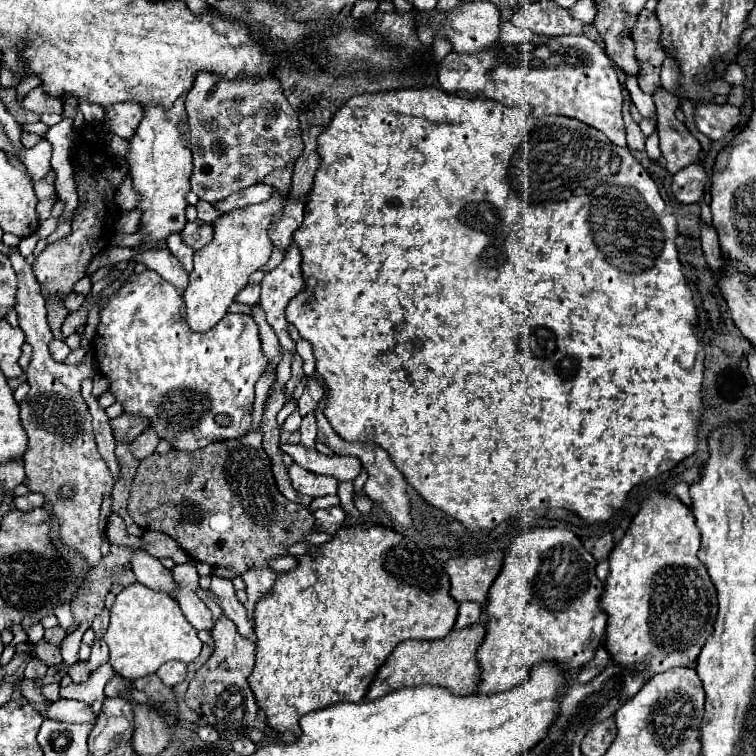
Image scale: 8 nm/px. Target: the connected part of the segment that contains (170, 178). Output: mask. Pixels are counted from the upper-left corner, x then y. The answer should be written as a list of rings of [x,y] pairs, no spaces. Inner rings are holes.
[[[184,95],[174,103],[172,109],[166,107],[144,107],[146,117],[142,119],[136,135],[130,139],[130,151],[126,155],[130,163],[130,175],[134,181],[134,189],[140,193],[142,209],[142,227],[146,233],[146,245],[156,245],[158,241],[166,241],[168,233],[180,233],[186,225],[184,209],[186,209],[186,193],[188,175],[192,173],[192,153],[186,147],[188,133],[184,133]]]

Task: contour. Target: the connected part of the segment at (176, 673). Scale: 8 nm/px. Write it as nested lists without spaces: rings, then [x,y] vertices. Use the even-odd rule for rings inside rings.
[[[168,661],[158,669],[156,675],[164,681],[164,685],[174,687],[186,679],[186,665],[182,661]]]

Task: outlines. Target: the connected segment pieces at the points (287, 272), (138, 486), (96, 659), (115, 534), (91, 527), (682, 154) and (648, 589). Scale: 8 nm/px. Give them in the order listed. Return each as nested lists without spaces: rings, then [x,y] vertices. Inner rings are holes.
[[[290,245],[290,249],[288,249],[286,255],[284,255],[284,261],[282,261],[274,271],[270,271],[270,273],[264,275],[260,287],[262,287],[260,305],[262,305],[262,309],[266,311],[266,319],[268,319],[268,323],[272,325],[272,329],[276,331],[276,337],[278,337],[280,347],[282,347],[282,363],[278,365],[278,373],[276,373],[276,375],[278,375],[278,383],[276,383],[276,385],[280,387],[280,385],[284,385],[284,383],[290,379],[290,363],[292,363],[292,355],[294,355],[294,341],[292,341],[290,335],[288,335],[288,321],[286,321],[284,309],[286,309],[288,301],[290,301],[296,293],[300,293],[302,287],[304,287],[304,277],[302,277],[302,269],[300,269],[300,249],[298,249],[296,245]]]
[[[250,431],[232,441],[210,443],[194,453],[182,453],[176,449],[166,455],[152,453],[148,459],[140,461],[136,471],[128,499],[128,515],[142,529],[170,535],[190,559],[208,563],[210,567],[234,567],[236,575],[254,565],[266,567],[266,559],[286,555],[286,547],[304,541],[314,527],[312,513],[304,505],[288,501],[278,491],[270,469],[270,459],[262,449],[260,431]]]
[[[98,637],[95,644],[91,647],[91,655],[88,660],[90,663],[90,671],[94,671],[96,665],[104,663],[104,661],[109,660],[109,649],[106,643]]]
[[[112,513],[108,517],[108,525],[106,525],[106,537],[110,543],[114,545],[136,545],[136,547],[142,547],[144,541],[142,537],[134,537],[134,535],[128,535],[126,533],[126,525],[122,521],[120,515]]]
[[[18,251],[10,255],[10,261],[18,277],[14,309],[18,313],[20,329],[24,331],[26,341],[34,347],[30,365],[24,371],[30,391],[20,403],[22,427],[28,433],[28,449],[24,453],[28,489],[46,497],[52,507],[50,513],[60,523],[60,541],[78,551],[86,559],[88,567],[94,569],[102,559],[100,545],[104,541],[104,531],[100,529],[100,503],[114,485],[112,473],[96,449],[92,417],[80,395],[80,381],[98,373],[94,367],[96,361],[88,355],[82,365],[72,367],[50,357],[48,343],[53,339],[53,334],[46,321],[46,301],[40,295],[40,285],[32,273],[32,267]]]
[[[658,87],[654,91],[654,105],[658,115],[658,137],[660,151],[666,159],[666,169],[670,175],[680,169],[700,161],[700,143],[698,139],[680,123],[672,113],[672,101],[678,101],[668,89]]]
[[[652,493],[640,507],[630,529],[622,541],[612,549],[608,557],[610,573],[600,595],[600,607],[608,615],[604,645],[610,659],[634,673],[642,673],[650,679],[656,673],[672,667],[692,667],[696,657],[714,631],[714,619],[718,613],[716,587],[704,563],[696,557],[700,547],[700,531],[694,523],[692,511],[678,499],[670,499],[664,493]]]

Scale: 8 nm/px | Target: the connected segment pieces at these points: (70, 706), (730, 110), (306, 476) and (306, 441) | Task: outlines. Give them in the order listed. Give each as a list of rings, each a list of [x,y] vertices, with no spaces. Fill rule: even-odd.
[[[58,699],[50,703],[44,711],[44,717],[54,719],[54,721],[64,721],[64,723],[90,723],[94,721],[92,709],[82,703],[82,701],[72,701],[72,699]]]
[[[712,103],[712,107],[698,107],[694,113],[694,121],[706,137],[718,141],[740,125],[740,109],[734,105]]]
[[[296,463],[288,469],[288,473],[290,473],[290,481],[292,481],[294,489],[302,495],[324,497],[324,495],[336,495],[336,491],[338,491],[338,481],[334,477],[310,473]]]
[[[308,413],[304,419],[302,419],[302,425],[300,425],[300,435],[302,435],[302,445],[304,447],[314,447],[314,441],[316,441],[316,433],[318,433],[318,425],[316,425],[316,415],[314,413]]]

